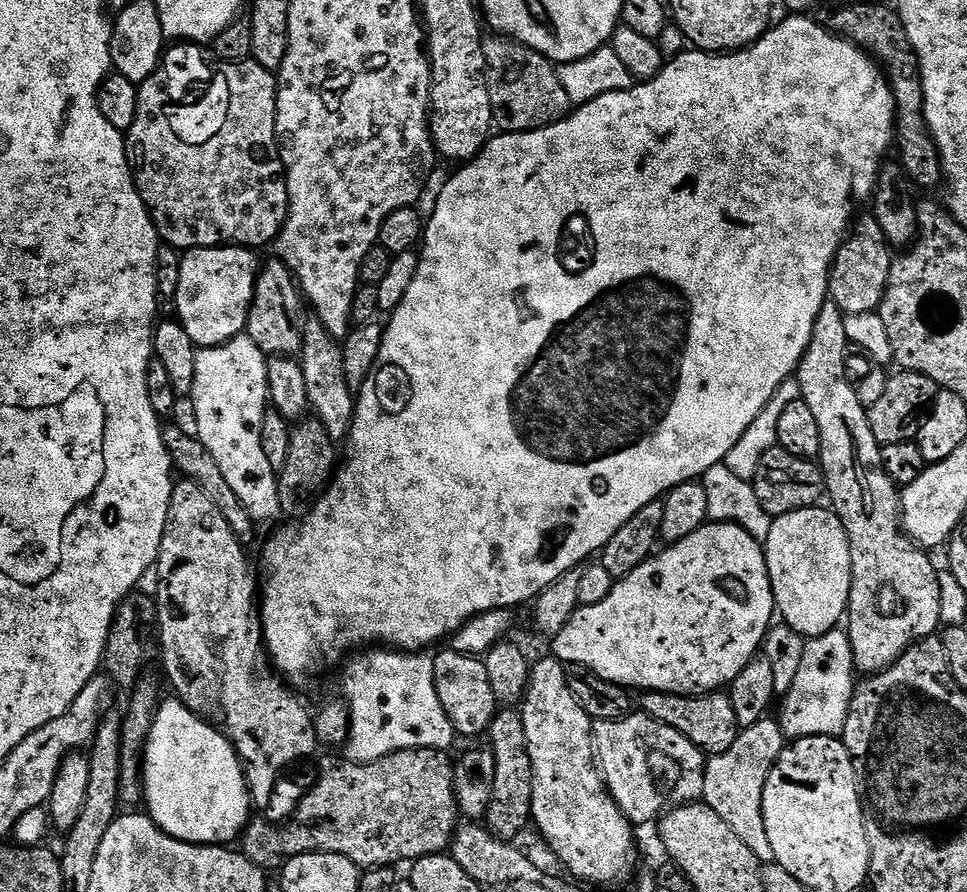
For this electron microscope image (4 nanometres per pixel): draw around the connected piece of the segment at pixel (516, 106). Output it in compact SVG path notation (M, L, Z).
M499 34L487 35L483 42L487 62L493 125L501 132L526 133L565 120L573 111L570 94L562 87L557 65L534 49Z

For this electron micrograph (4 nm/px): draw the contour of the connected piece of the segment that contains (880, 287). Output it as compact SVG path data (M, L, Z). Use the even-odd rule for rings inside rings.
M857 215L849 227L828 275L828 300L836 304L845 316L877 311L890 282L894 249L888 243L886 234L882 234L882 226L878 226L875 216L863 215Z

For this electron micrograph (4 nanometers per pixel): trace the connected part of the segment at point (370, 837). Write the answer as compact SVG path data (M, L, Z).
M411 748L390 754L372 764L332 764L316 780L308 796L300 800L292 820L279 828L264 820L253 819L242 833L242 851L250 862L265 870L279 869L290 856L307 852L329 852L350 858L362 870L400 866L403 860L415 862L424 856L449 851L450 841L461 819L454 794L453 761L439 748Z

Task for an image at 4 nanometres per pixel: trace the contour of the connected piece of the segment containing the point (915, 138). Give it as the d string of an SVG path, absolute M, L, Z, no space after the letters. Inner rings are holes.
M844 4L836 8L826 19L828 31L835 32L849 40L852 44L858 44L869 56L875 58L886 69L889 84L892 85L892 93L896 99L896 138L895 143L900 144L900 156L898 162L904 167L908 179L917 189L941 187L944 180L944 168L940 165L940 152L936 143L928 133L928 123L924 117L924 95L922 94L922 82L920 81L920 65L916 62L916 53L908 45L908 35L902 26L902 18L895 7L884 4Z

